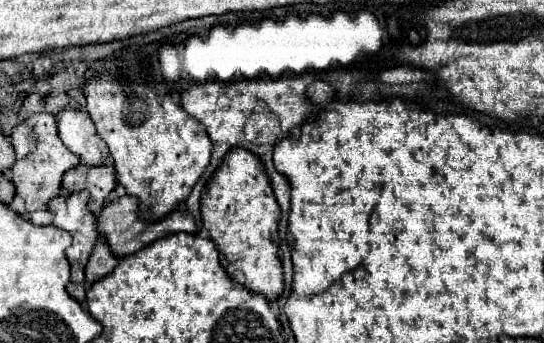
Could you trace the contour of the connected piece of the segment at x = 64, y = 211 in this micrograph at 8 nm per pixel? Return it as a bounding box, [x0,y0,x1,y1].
[49,192,99,302]

